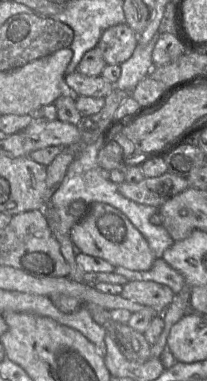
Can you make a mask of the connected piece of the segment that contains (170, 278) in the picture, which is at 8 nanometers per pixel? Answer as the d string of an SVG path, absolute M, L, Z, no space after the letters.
M155 259L152 267L147 271L129 270L124 267L115 267L114 272L125 277L128 281L153 281L168 286L176 295L185 286L184 277L164 259Z

